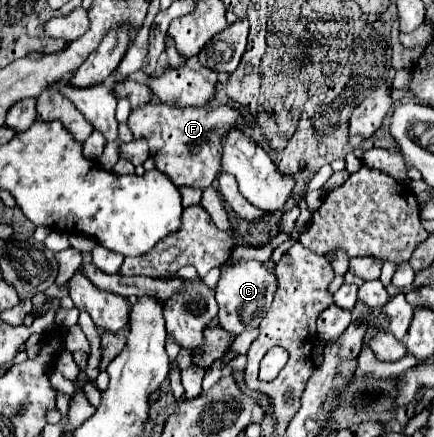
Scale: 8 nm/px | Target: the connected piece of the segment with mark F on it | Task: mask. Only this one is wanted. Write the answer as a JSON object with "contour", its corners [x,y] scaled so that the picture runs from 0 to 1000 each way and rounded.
{"contour":[[[341,231],[313,249],[304,249],[300,268],[295,268],[295,291],[309,309],[309,318],[341,318],[346,332],[346,359],[359,368],[359,387],[373,391],[378,400],[387,400],[396,410],[396,419],[415,423],[438,423],[452,432],[470,432],[484,428],[498,410],[498,400],[507,396],[507,350],[512,350],[512,314],[521,309],[521,300],[530,300],[544,286],[567,286],[562,268],[553,263],[553,254],[535,249],[535,245],[502,245],[502,249],[475,249],[475,245],[396,245],[382,236],[355,236]]]}

